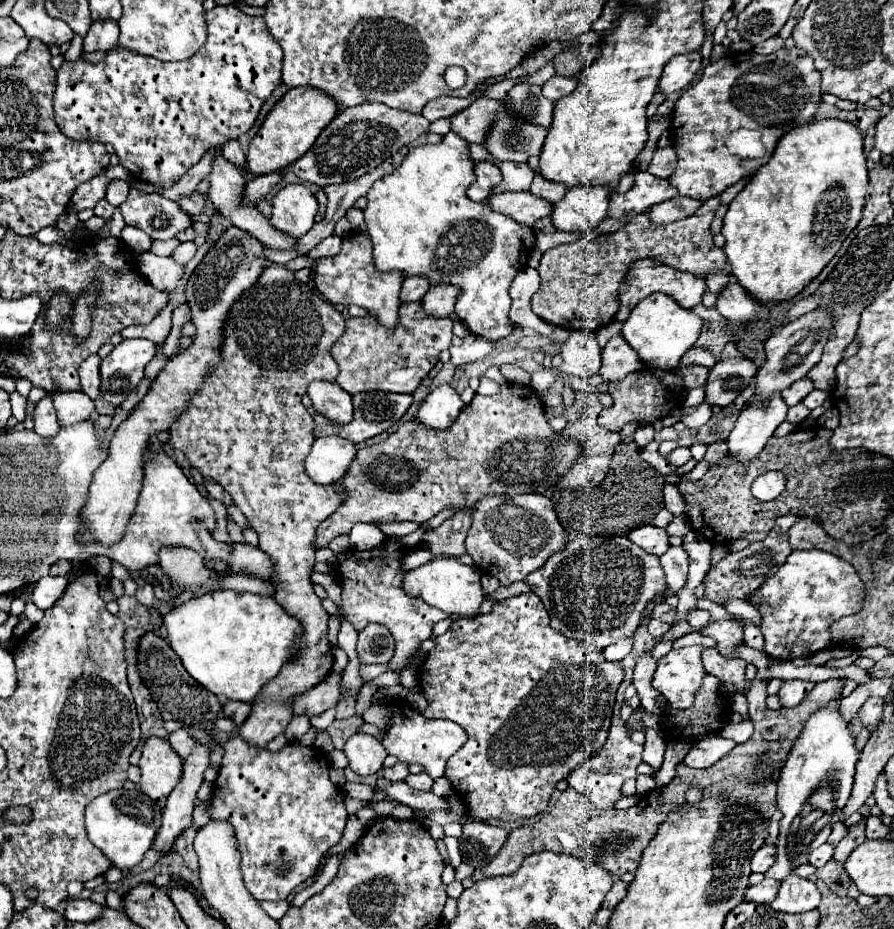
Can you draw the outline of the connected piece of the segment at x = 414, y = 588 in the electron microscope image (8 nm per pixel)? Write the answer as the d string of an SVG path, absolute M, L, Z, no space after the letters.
M438 556L410 572L404 574L402 588L410 598L420 598L430 606L436 606L452 616L476 616L480 604L484 602L484 592L480 586L480 572L474 566L464 566L456 558Z

